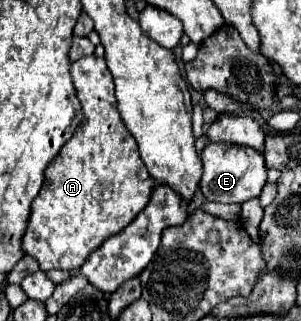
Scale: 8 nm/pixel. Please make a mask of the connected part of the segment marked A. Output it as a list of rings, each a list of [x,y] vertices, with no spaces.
[[[96,56],[80,58],[78,62],[72,62],[70,74],[76,88],[76,96],[82,104],[84,122],[78,126],[76,134],[62,146],[54,162],[50,162],[44,186],[36,196],[36,200],[32,202],[32,214],[22,238],[24,254],[30,254],[40,264],[42,272],[50,272],[54,268],[76,272],[106,238],[114,236],[118,230],[122,230],[136,218],[136,214],[148,204],[150,192],[156,186],[156,182],[146,172],[144,162],[140,160],[134,136],[126,130],[118,114],[112,74],[104,58]]]

